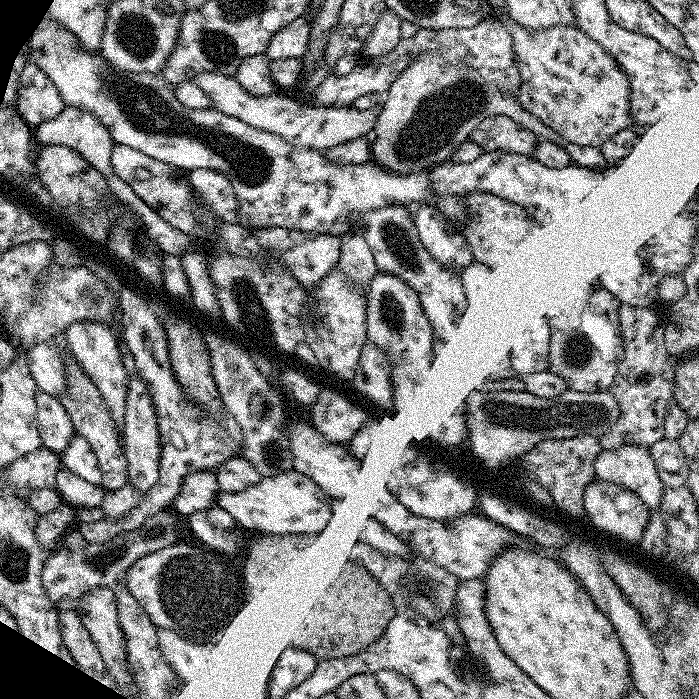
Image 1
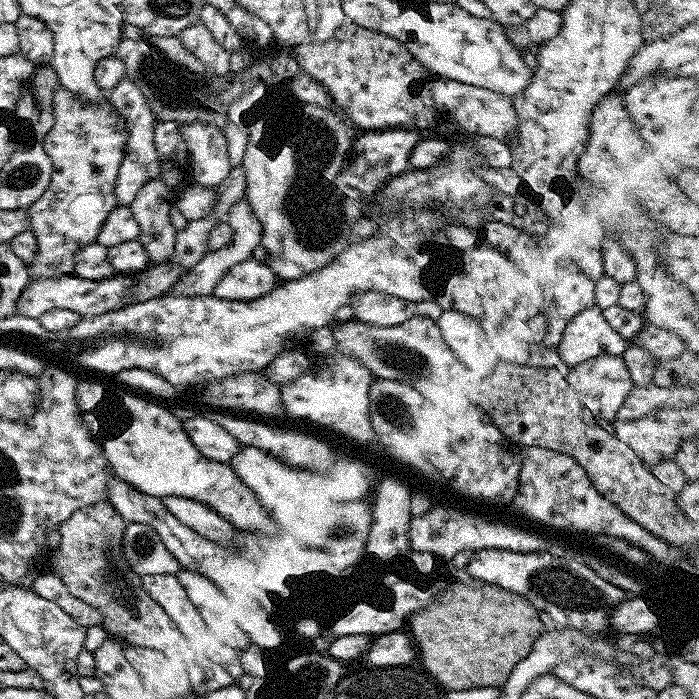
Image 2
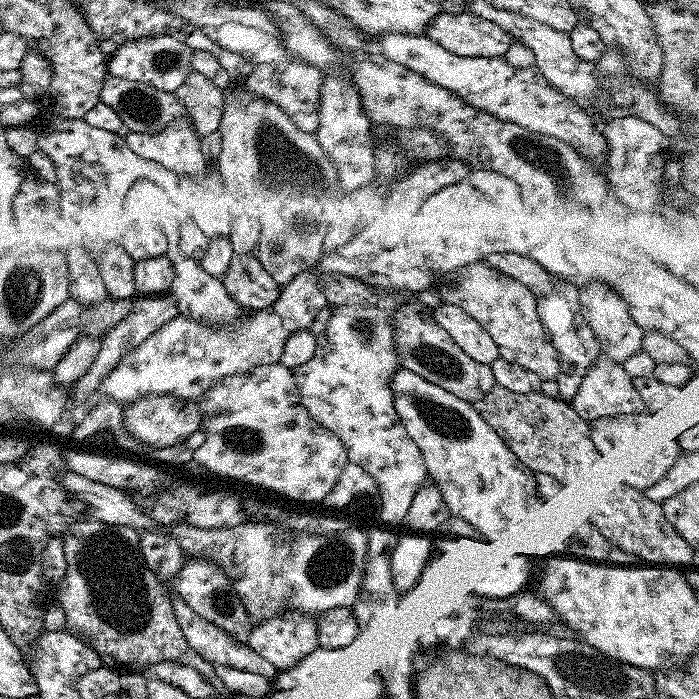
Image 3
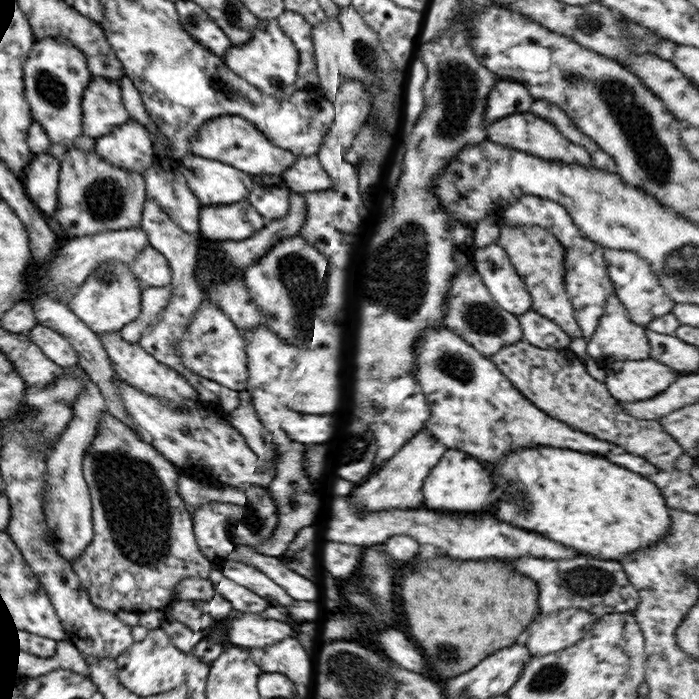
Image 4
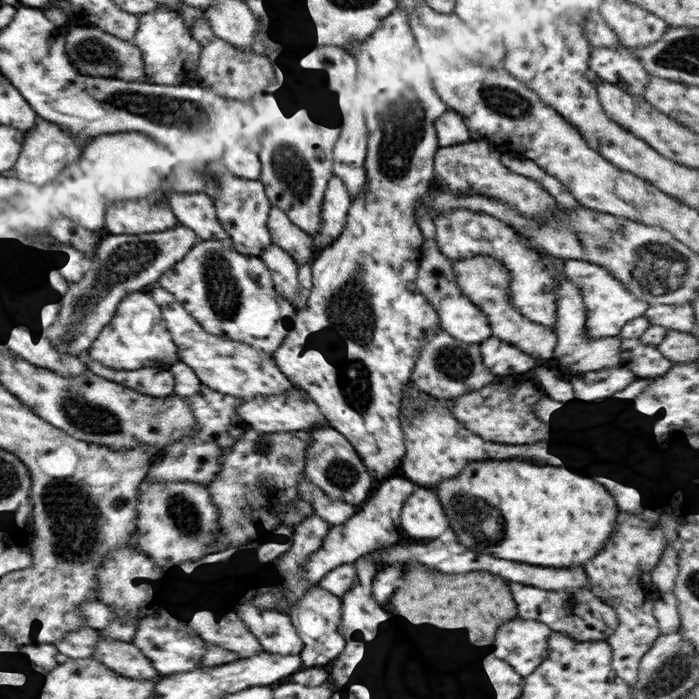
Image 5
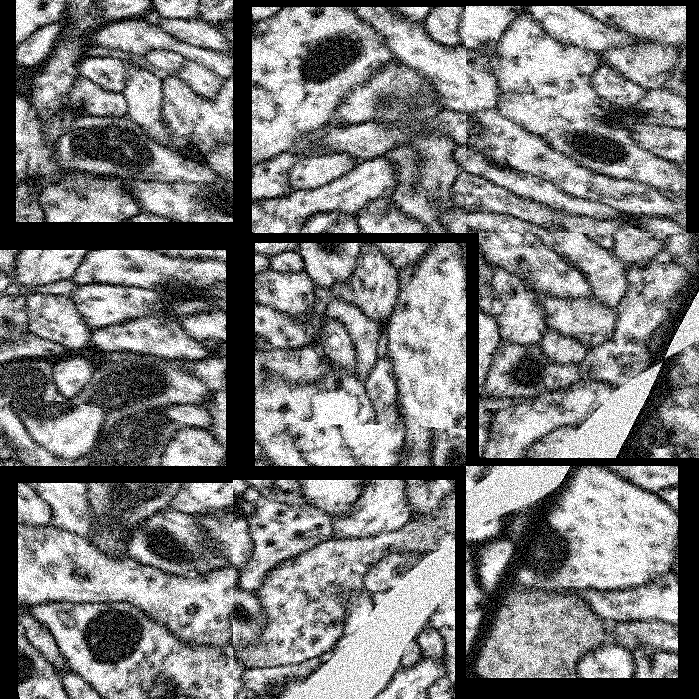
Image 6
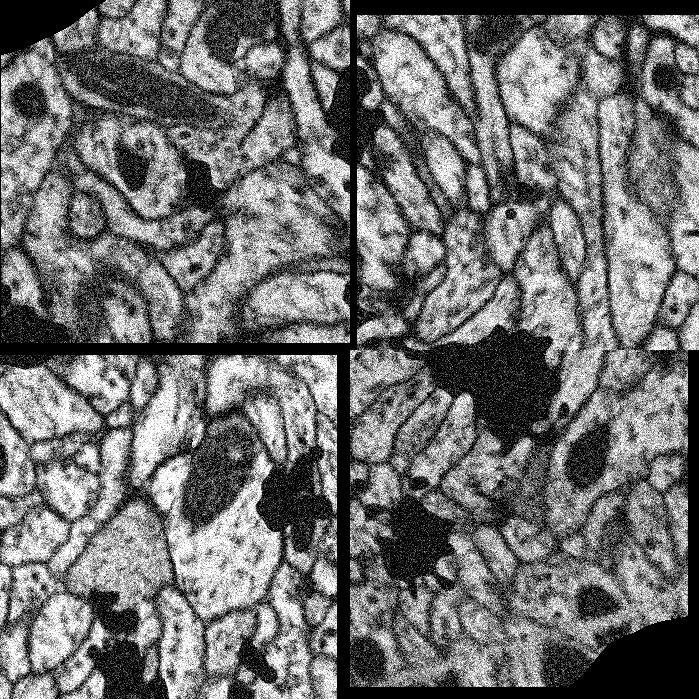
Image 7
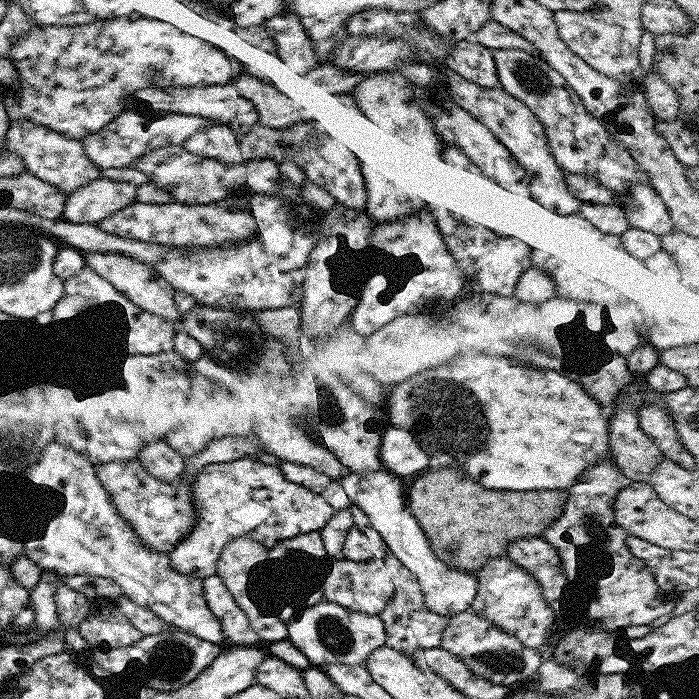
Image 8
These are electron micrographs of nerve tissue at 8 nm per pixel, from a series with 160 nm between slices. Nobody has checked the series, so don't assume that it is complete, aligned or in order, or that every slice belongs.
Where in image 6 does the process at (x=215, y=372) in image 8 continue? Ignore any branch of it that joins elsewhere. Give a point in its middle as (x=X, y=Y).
(x=284, y=532)

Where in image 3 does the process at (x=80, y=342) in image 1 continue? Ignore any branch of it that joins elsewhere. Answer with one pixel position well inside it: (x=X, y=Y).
(x=213, y=644)

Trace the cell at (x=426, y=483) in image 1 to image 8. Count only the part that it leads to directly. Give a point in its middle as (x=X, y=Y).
(x=398, y=451)

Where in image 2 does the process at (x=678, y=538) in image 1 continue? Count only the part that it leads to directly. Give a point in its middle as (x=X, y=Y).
(x=663, y=346)

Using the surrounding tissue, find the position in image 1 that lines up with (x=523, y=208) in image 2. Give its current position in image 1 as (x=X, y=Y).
(x=662, y=302)

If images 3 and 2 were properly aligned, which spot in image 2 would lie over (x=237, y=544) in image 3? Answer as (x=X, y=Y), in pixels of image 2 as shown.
(x=220, y=536)

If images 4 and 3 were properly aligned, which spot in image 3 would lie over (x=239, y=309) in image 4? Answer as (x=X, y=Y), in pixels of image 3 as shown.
(x=167, y=365)

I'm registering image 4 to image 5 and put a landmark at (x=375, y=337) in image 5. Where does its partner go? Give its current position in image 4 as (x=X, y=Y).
(x=417, y=304)

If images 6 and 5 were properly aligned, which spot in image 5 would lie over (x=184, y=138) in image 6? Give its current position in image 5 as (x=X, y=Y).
(x=182, y=54)

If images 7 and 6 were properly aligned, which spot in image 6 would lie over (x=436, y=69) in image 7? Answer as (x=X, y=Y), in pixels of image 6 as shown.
(x=160, y=213)

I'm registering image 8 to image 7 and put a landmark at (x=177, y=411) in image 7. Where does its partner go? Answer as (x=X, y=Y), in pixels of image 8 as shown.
(x=353, y=431)

